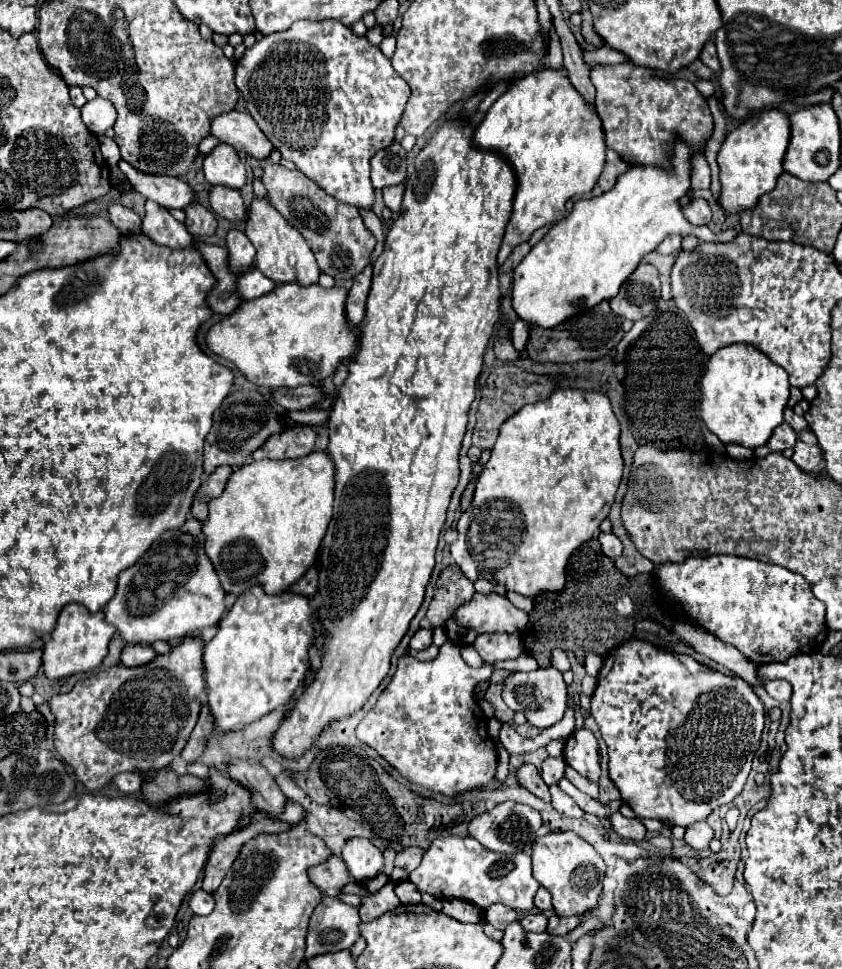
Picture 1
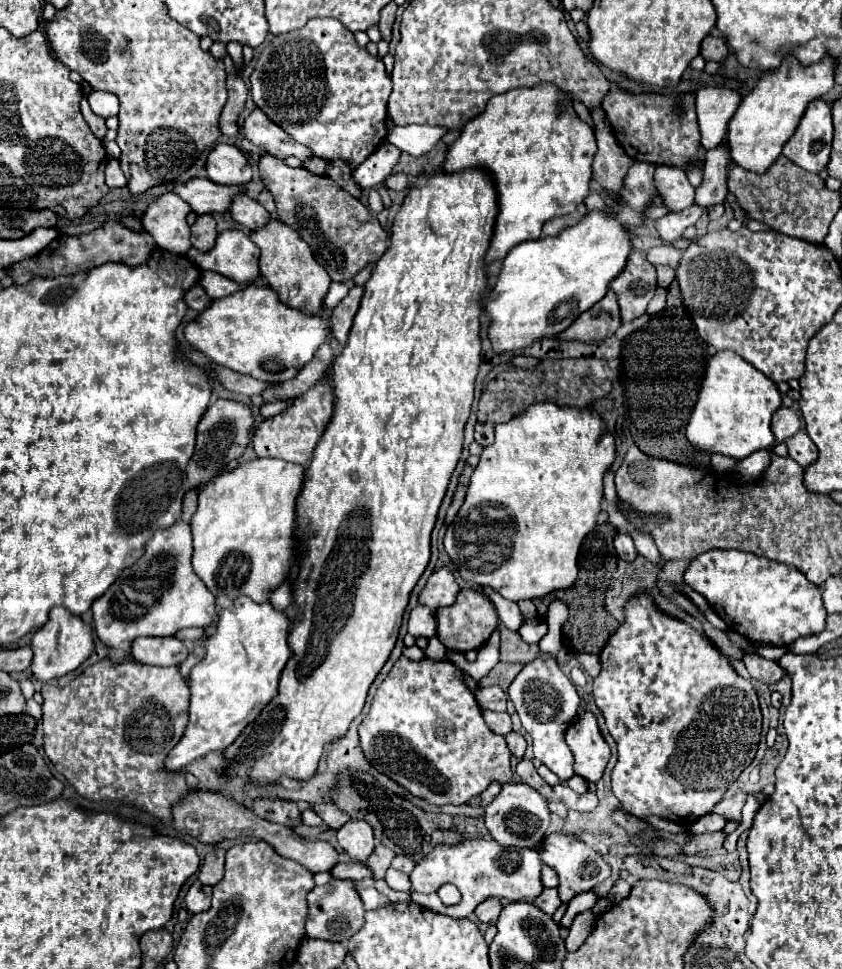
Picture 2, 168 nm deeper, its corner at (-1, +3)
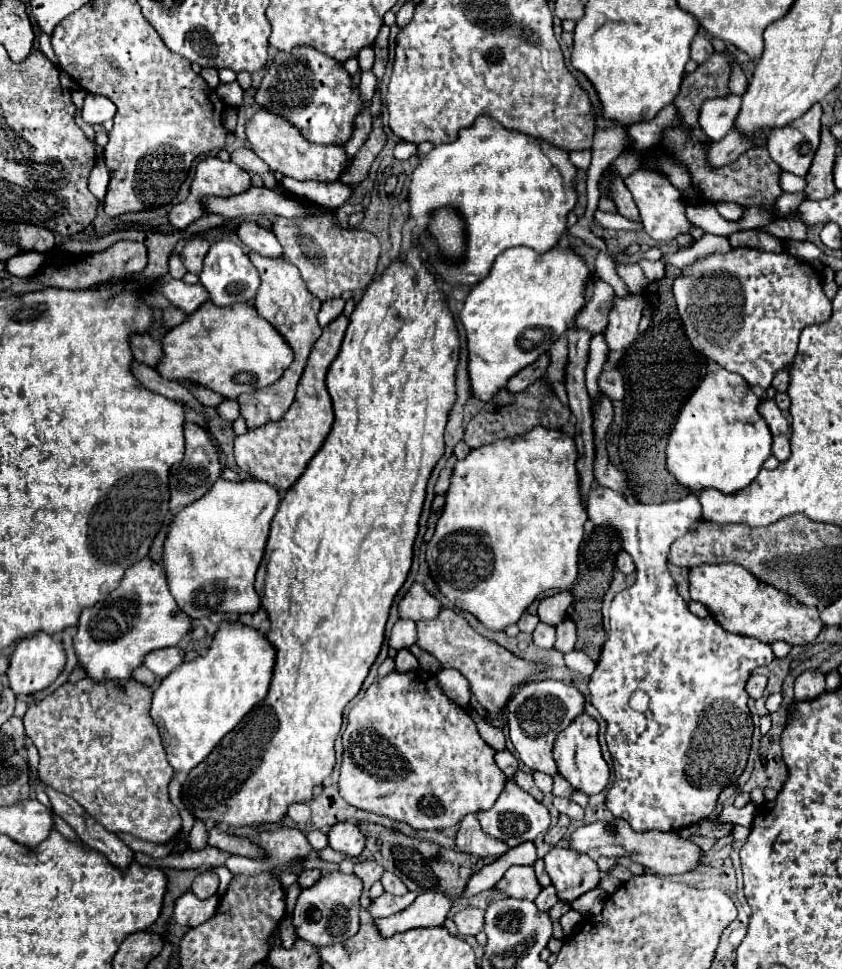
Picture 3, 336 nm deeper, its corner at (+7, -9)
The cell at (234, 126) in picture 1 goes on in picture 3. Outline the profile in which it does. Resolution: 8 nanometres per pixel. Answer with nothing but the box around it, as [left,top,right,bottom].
[247,110,349,182]

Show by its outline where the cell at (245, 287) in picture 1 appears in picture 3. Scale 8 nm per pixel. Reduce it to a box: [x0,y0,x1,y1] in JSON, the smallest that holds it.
[159,274,209,314]

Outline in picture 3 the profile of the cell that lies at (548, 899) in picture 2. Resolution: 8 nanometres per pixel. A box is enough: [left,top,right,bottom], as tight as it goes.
[535,884,559,910]

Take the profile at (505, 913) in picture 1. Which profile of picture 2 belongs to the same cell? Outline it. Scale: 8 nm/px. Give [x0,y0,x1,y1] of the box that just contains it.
[475,898,503,924]

